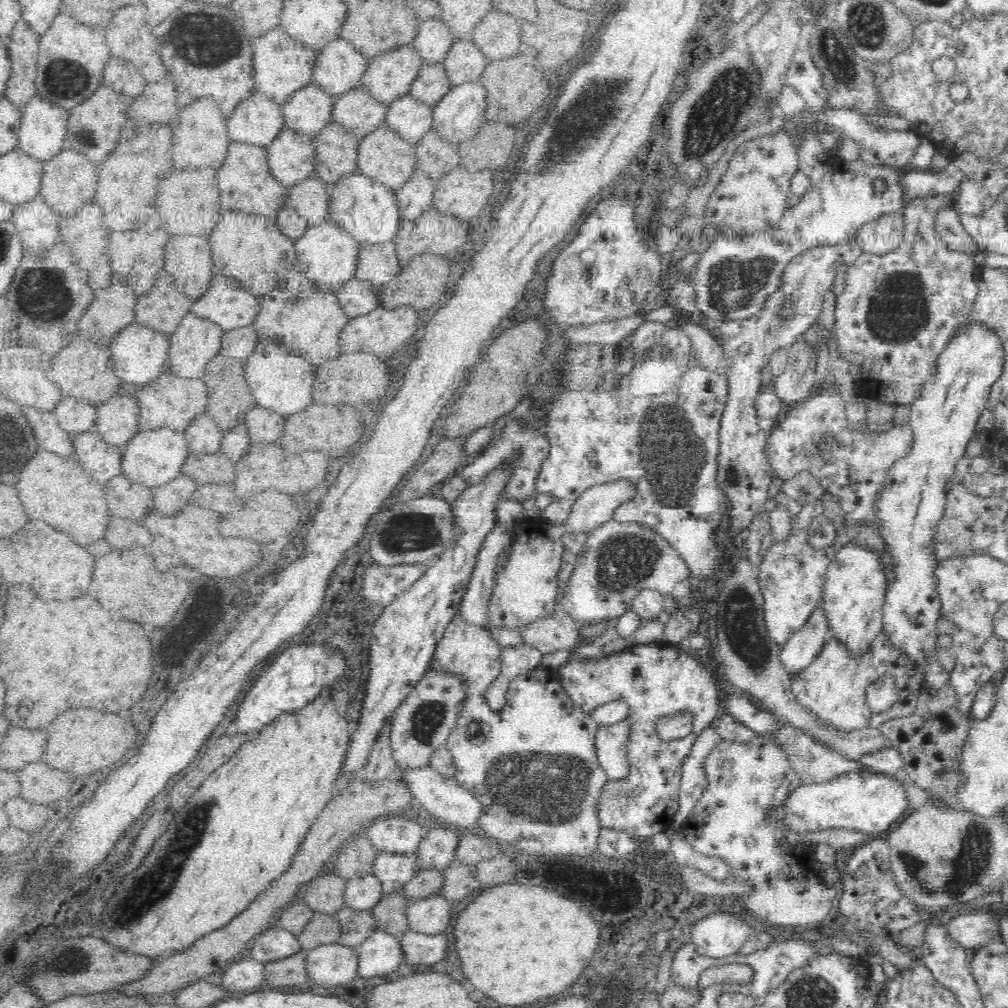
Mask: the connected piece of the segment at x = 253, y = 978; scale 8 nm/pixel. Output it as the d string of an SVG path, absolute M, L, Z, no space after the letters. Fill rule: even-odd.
M246 954L242 960L233 961L223 969L220 985L233 995L239 995L253 987L264 987L265 978L265 963Z

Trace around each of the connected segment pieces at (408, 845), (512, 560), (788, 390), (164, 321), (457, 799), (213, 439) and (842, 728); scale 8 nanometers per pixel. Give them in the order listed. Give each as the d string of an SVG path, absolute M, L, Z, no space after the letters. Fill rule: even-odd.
M390 818L376 820L366 828L366 833L380 851L415 854L426 830L416 820Z
M544 516L517 520L507 543L506 561L494 571L490 596L490 623L484 627L506 628L519 631L526 624L552 614L557 606L558 586L556 576L560 567L562 546L558 536L550 536L550 522Z
M794 341L786 347L788 361L785 372L773 376L767 389L774 393L782 402L797 404L808 400L813 389L816 368L816 350L804 341Z
M154 284L149 293L136 298L134 318L150 328L160 328L167 334L174 332L174 328L187 313L195 299L191 299L174 289L169 284Z
M429 765L422 769L414 768L414 770L406 770L406 772L396 772L395 776L401 777L407 782L413 798L421 800L422 807L428 812L432 812L432 816L436 816L436 818L442 818L442 820L458 824L458 826L475 828L481 823L482 816L485 816L485 805L476 798L473 792L464 790L464 786L456 784L455 778L448 778Z
M205 415L188 423L186 430L183 430L182 433L188 448L201 455L217 452L224 438L223 431L219 430L215 421Z
M881 632L874 640L873 648L866 655L856 659L850 657L844 646L835 639L824 644L821 656L818 656L818 659L806 671L791 679L791 691L795 696L795 702L807 708L807 711L820 723L820 727L832 729L834 733L850 733L864 727L879 729L882 724L892 718L902 717L902 714L911 715L917 708L916 702L920 696L922 682L925 680L924 674L914 664L910 664L910 661L906 661L906 657L891 646L885 637L884 632ZM892 666L896 666L896 672L906 672L906 678L896 682L898 692L904 690L904 696L898 696L896 706L891 706L888 712L874 714L868 708L866 690L870 684L874 684L882 676L892 675Z

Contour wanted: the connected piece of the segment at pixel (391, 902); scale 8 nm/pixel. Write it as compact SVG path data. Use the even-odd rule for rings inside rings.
M402 890L384 894L376 903L373 913L376 917L377 929L383 929L402 937L411 928L408 926L407 911L411 900Z

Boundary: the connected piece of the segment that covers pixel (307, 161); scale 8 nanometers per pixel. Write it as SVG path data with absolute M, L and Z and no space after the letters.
M284 126L264 149L272 177L285 187L313 176L314 144L311 136Z

